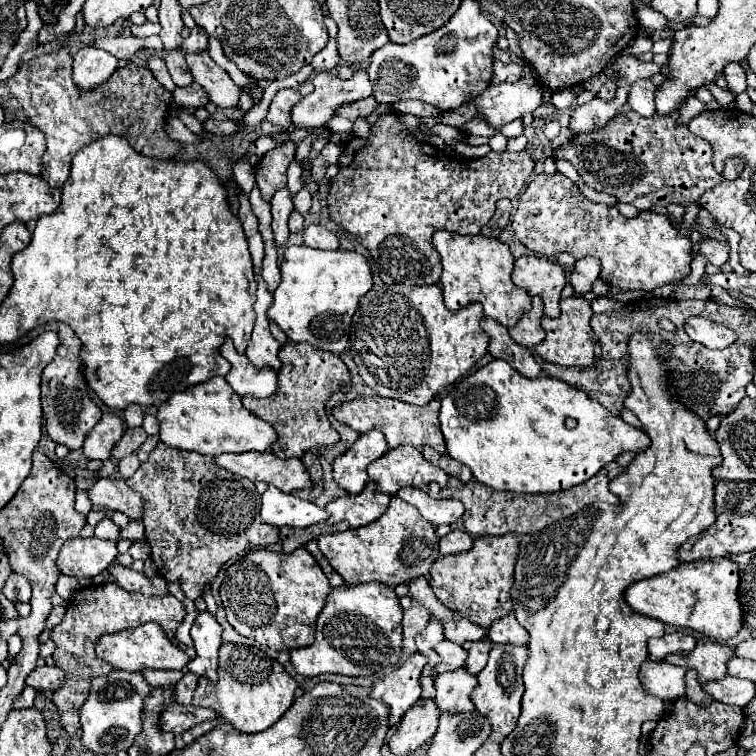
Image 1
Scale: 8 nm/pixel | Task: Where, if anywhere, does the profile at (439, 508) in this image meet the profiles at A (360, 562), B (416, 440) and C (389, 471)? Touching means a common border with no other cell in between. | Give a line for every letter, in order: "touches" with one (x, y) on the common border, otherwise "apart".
A: touches (416, 509)
B: apart
C: touches (411, 485)

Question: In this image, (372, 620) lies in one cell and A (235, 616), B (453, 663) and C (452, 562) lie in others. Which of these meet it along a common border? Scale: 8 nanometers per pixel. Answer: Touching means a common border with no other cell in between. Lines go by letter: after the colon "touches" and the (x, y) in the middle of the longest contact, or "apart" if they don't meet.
A: touches (315, 624)
B: apart
C: apart

